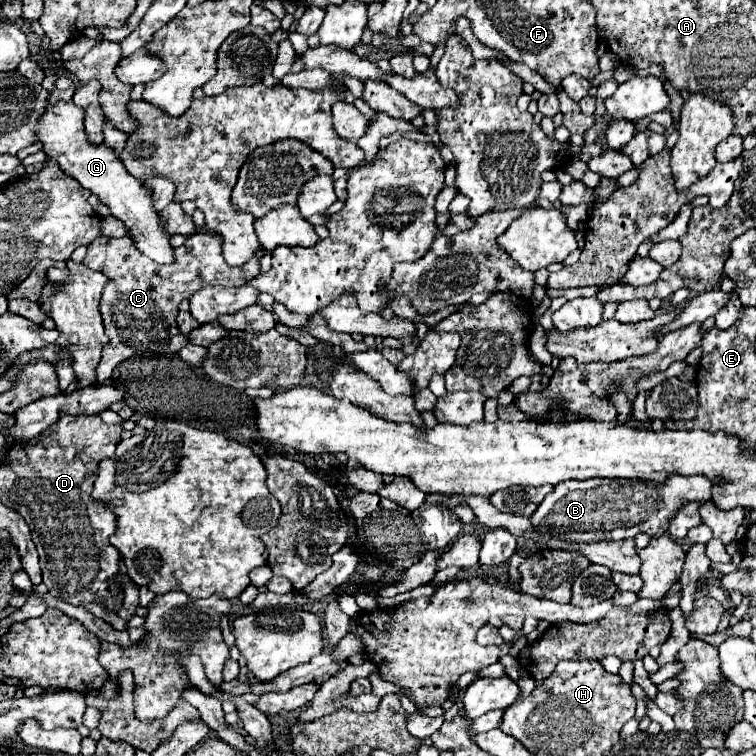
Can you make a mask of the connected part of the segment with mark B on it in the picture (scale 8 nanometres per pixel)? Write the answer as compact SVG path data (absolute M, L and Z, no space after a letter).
M671 476L665 484L649 484L641 480L565 480L555 486L551 494L545 496L543 504L533 512L531 520L541 532L553 536L563 536L573 542L601 542L601 540L625 540L637 534L647 534L649 538L663 536L669 526L669 518L687 502L711 500L713 480L707 476Z

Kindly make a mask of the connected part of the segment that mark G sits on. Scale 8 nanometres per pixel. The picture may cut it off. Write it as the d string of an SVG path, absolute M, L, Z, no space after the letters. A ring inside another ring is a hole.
M57 102L47 106L45 114L37 124L37 136L43 142L43 152L49 158L55 158L61 170L73 176L83 188L91 190L99 200L109 208L111 216L121 220L137 246L137 250L149 256L157 264L173 262L173 246L169 242L169 234L163 228L163 218L153 208L151 190L143 186L141 180L135 180L115 152L105 144L91 144L83 126L83 108L77 108L73 102Z

